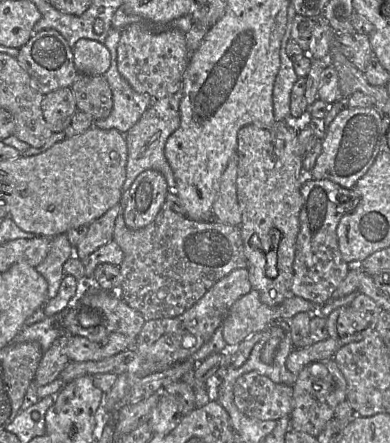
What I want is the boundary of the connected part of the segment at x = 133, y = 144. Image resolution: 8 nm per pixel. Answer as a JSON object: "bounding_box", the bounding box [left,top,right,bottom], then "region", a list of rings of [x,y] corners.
{"bounding_box":[123,86,183,191],"region":[[[183,86],[178,92],[170,96],[154,100],[138,122],[125,133],[128,158],[123,191],[128,191],[137,176],[145,170],[160,172],[166,179],[169,189],[175,191],[175,176],[165,157],[165,145],[169,136],[180,126],[180,102],[182,97]]]}

